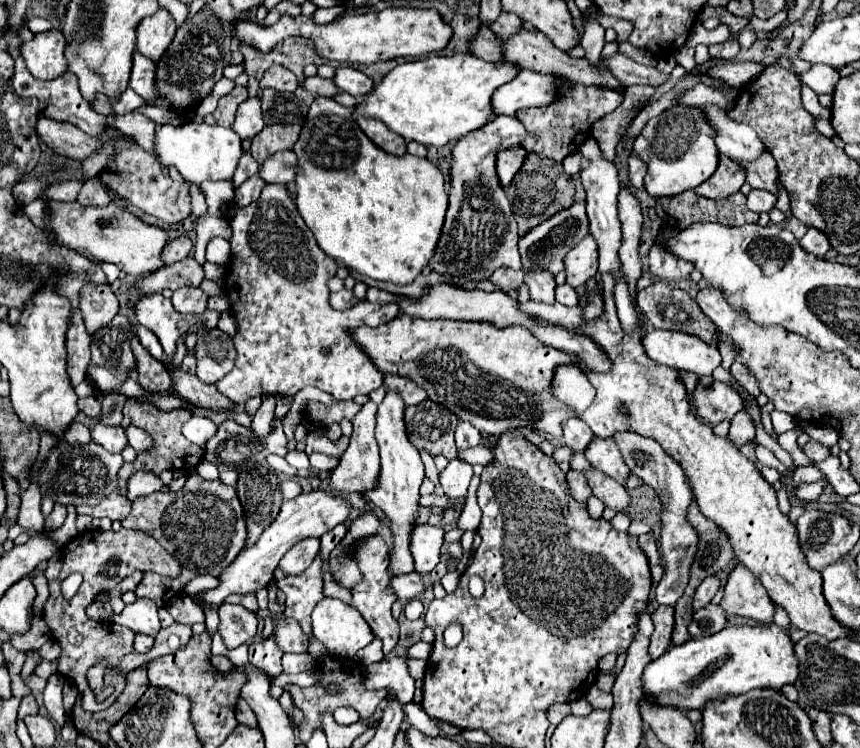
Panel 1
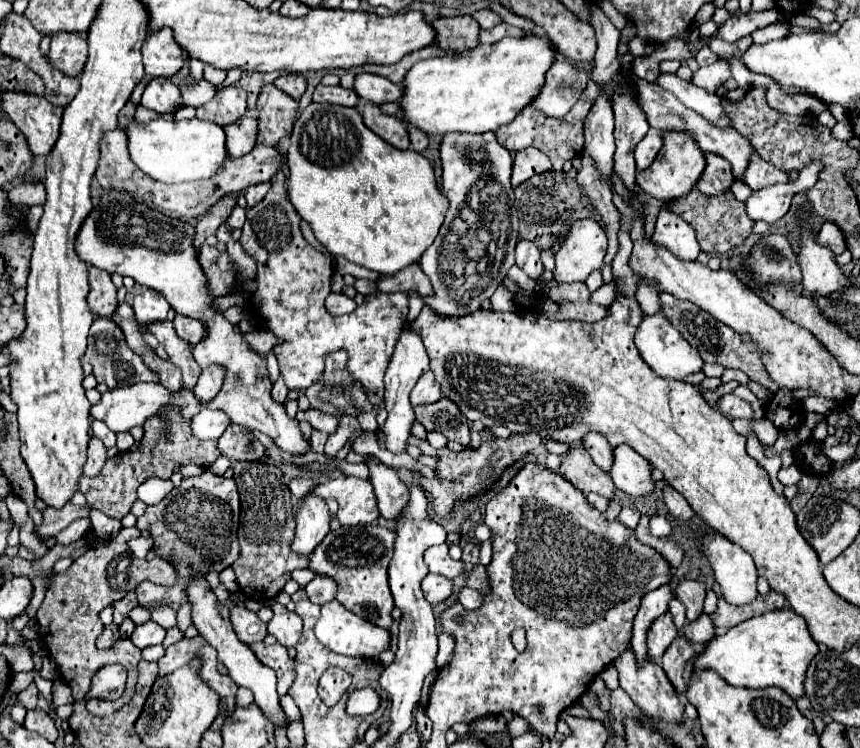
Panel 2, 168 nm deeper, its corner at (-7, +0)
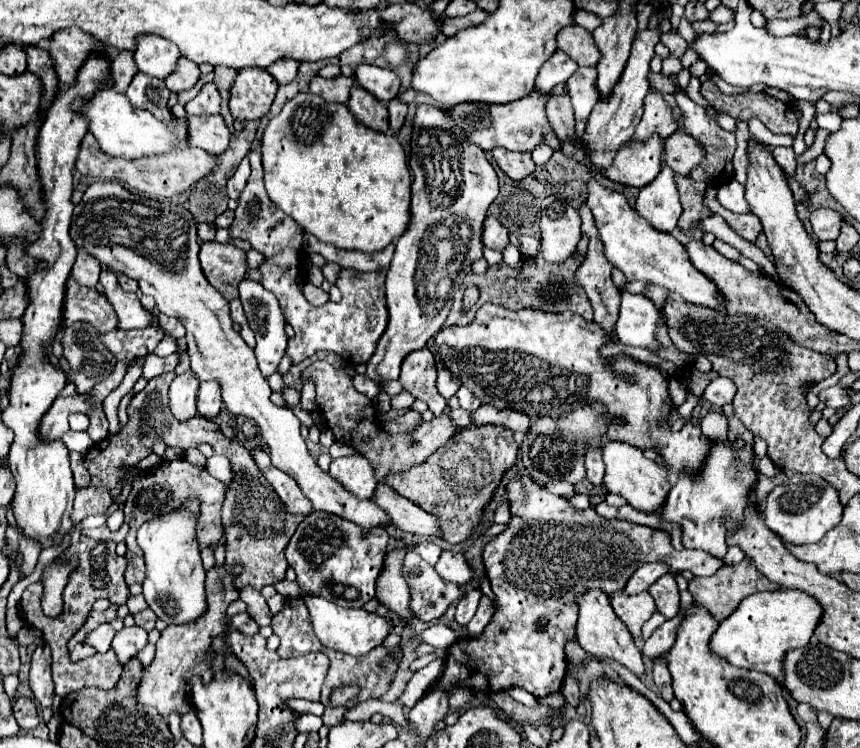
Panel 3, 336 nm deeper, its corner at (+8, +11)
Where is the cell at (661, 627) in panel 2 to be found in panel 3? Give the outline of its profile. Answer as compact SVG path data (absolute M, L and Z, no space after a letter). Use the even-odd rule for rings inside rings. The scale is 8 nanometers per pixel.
M624 592L616 594L610 598L610 604L616 612L616 616L628 626L630 634L638 642L642 638L642 626L644 622L654 614L656 604L650 594L640 594L640 596L628 596Z

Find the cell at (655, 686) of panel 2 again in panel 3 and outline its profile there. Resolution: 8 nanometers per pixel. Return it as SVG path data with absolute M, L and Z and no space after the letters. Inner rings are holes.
M586 592L584 596L580 596L580 620L576 626L576 638L578 638L578 644L592 658L616 660L618 664L622 664L630 672L634 672L638 678L642 678L646 674L646 666L644 666L640 648L634 644L634 638L630 636L628 628L616 618L614 608L610 606L610 598L604 596L604 592Z

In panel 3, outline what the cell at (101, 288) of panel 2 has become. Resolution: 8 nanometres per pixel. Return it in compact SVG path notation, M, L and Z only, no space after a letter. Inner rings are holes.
M78 248L78 256L72 268L72 278L86 288L94 288L98 284L100 278L100 262L92 256L88 256L88 252L82 252L82 248Z

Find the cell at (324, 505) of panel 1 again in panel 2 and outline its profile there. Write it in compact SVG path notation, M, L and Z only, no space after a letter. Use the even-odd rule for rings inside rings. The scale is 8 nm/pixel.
M337 475L313 489L321 499L335 497L339 501L337 519L341 525L367 525L379 517L377 499L369 479L353 475Z

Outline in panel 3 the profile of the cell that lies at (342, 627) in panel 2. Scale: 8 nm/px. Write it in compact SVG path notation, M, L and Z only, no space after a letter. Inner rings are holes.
M304 596L304 602L310 612L310 622L314 628L316 638L332 650L352 654L352 656L364 656L372 648L380 646L382 640L388 636L388 622L386 618L378 614L370 614L366 610L352 610L352 608L340 608L324 598L318 596Z

